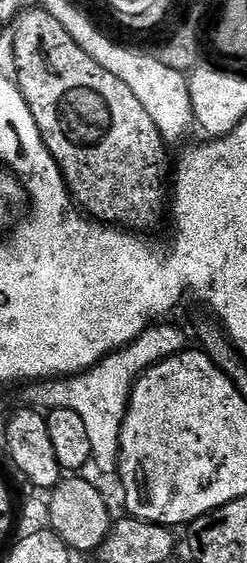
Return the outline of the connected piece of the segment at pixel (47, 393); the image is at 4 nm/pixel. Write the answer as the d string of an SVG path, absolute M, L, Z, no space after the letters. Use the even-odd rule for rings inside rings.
M160 321L145 329L133 343L110 352L101 363L95 363L78 375L37 382L27 388L28 395L37 399L41 403L39 406L44 409L74 409L74 413L82 417L86 434L90 437L91 466L97 467L104 475L115 476L120 466L122 421L128 408L128 398L132 395L132 386L149 367L180 354L185 347L184 335L172 321Z

